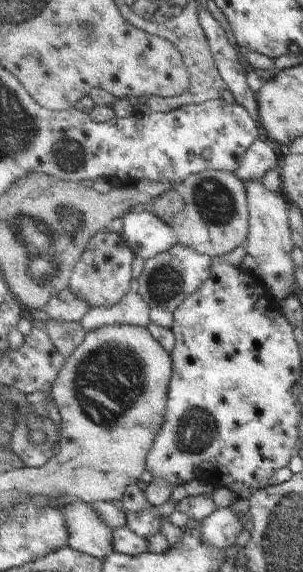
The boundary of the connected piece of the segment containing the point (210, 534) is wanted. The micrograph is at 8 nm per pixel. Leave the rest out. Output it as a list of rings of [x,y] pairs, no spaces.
[[[229,508],[215,510],[208,518],[201,520],[201,525],[201,533],[205,535],[203,539],[219,549],[235,545],[243,533],[241,517]]]

